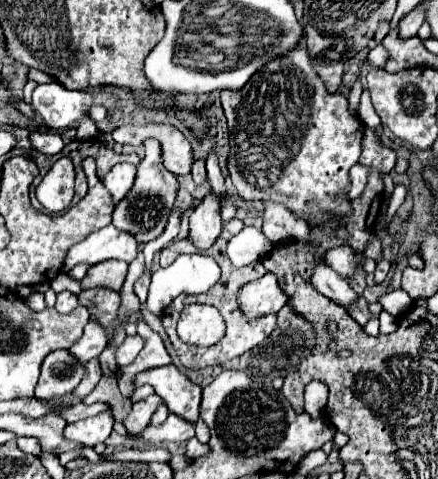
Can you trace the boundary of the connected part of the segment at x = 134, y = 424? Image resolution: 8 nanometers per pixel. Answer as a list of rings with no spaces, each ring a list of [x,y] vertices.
[[[157,394],[147,396],[145,400],[133,402],[129,416],[123,420],[123,426],[127,428],[127,432],[137,434],[137,430],[143,430],[145,424],[149,424],[149,420],[151,420],[151,416],[159,404],[161,404],[161,398]]]

